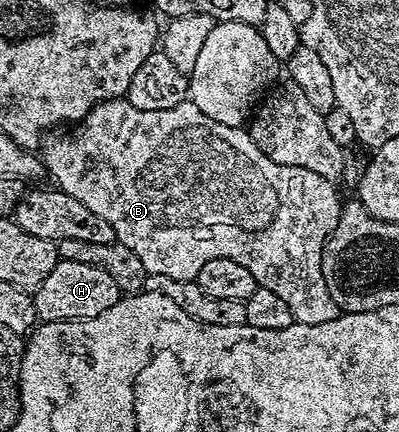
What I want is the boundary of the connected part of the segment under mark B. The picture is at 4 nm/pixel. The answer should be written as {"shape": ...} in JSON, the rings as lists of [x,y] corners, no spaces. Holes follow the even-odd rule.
{"shape":[[[127,100],[99,102],[90,110],[89,115],[72,127],[73,134],[65,134],[57,138],[49,147],[44,147],[43,161],[48,177],[54,178],[56,185],[63,192],[75,196],[79,204],[87,204],[95,216],[103,216],[107,224],[115,232],[117,241],[123,243],[139,260],[143,260],[146,275],[158,274],[171,276],[171,280],[191,282],[196,279],[199,268],[207,264],[207,260],[226,258],[236,260],[255,276],[258,286],[271,288],[275,296],[285,301],[287,308],[291,308],[294,322],[311,324],[327,324],[338,316],[335,300],[331,300],[331,292],[327,292],[327,280],[323,280],[323,264],[321,257],[325,251],[325,241],[329,239],[337,222],[333,218],[305,218],[303,216],[303,178],[301,172],[307,168],[289,166],[289,180],[293,198],[297,198],[297,218],[291,208],[283,214],[283,218],[219,218],[219,196],[223,190],[247,194],[259,194],[253,200],[261,200],[263,210],[263,196],[271,196],[271,204],[275,200],[275,188],[269,184],[265,176],[265,190],[255,190],[255,170],[259,162],[253,162],[245,156],[245,152],[231,152],[231,144],[223,138],[245,138],[248,129],[239,126],[228,126],[211,120],[211,116],[203,116],[192,100],[179,103],[175,108],[167,108],[163,112],[143,112],[132,106]],[[223,174],[231,176],[231,182],[223,180]]]}

